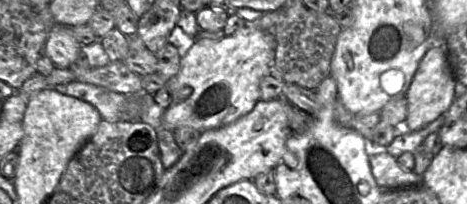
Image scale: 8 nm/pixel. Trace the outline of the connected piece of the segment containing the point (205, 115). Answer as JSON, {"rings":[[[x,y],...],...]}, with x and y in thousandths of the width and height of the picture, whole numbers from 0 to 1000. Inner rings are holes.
{"rings":[[[535,108],[469,196],[420,191],[390,284],[383,353],[351,426],[364,466],[364,510],[349,549],[347,623],[370,642],[383,618],[405,618],[435,647],[482,618],[531,559],[557,485],[555,422],[563,368],[578,324],[589,319],[589,240],[585,167],[540,127]]]}

